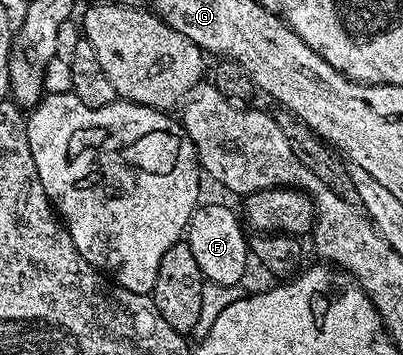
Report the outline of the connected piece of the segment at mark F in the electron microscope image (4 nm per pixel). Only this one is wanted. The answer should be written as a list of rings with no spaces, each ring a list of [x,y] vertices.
[[[202,202],[193,211],[189,226],[183,232],[183,239],[189,244],[191,254],[208,282],[222,283],[225,287],[240,284],[240,279],[244,277],[249,263],[251,264],[249,239],[245,235],[243,223],[242,227],[236,213],[221,203]]]

